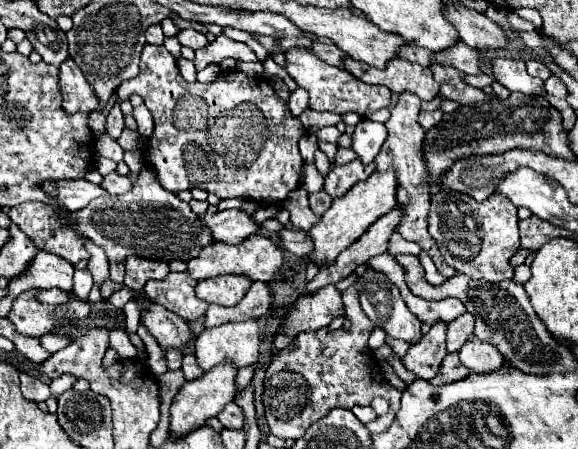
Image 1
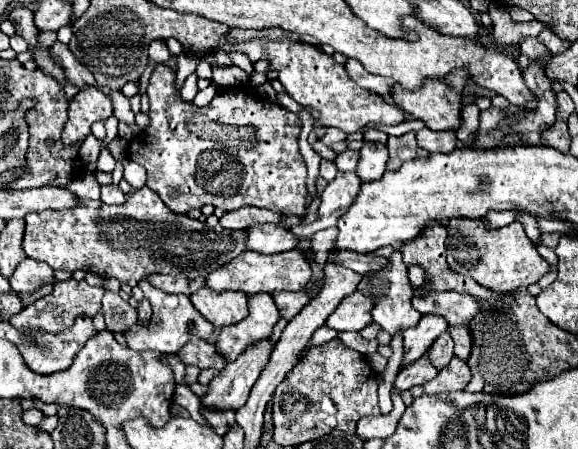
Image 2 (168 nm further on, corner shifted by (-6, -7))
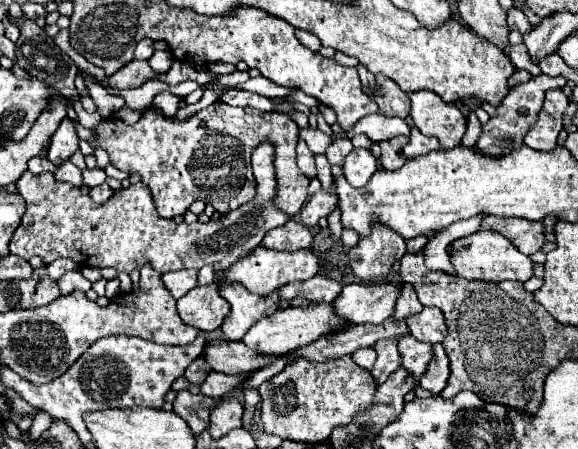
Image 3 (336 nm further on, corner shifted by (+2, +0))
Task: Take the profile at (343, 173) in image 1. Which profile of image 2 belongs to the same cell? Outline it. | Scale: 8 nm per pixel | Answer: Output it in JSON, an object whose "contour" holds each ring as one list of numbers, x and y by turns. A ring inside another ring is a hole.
{"contour":[[339,172,337,178,331,180,321,194,321,206,319,206,317,220,311,224,293,225,290,231,294,236,310,238,319,230,337,226,339,216,343,216,347,208,353,204,353,198,357,196,359,188,361,188,361,180,355,176,355,172]]}

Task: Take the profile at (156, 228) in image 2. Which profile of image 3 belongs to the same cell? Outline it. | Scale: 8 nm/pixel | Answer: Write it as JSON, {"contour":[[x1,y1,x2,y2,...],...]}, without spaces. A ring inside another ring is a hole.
{"contour":[[259,145,253,151,251,163,257,179,257,197,209,223,175,223,173,219,161,217,145,183,119,189,105,205,97,205,89,195,83,195,79,187,61,183,51,173,33,175,25,171,17,181,17,187,21,189,21,197,27,203,27,211,21,225,13,233,9,251,23,259,39,255,45,263,51,263,57,257,67,257,79,265,91,265,97,269,113,267,125,273,141,269,143,265,153,265,153,269,159,273,201,269,203,265,223,271,233,265,237,257,243,257,249,253,249,249,261,245,261,237,269,229,289,221,289,217,271,203,275,197,273,145]]}

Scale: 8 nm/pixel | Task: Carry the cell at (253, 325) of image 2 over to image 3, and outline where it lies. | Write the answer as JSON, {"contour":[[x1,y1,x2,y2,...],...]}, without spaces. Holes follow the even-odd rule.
{"contour":[[219,283,221,295,229,301,231,313,225,317,221,331,229,341,241,341,241,337,247,333,247,329,259,321,261,317,267,317,277,311,279,297,277,293,269,293,265,297,249,293,243,285,225,285]]}

